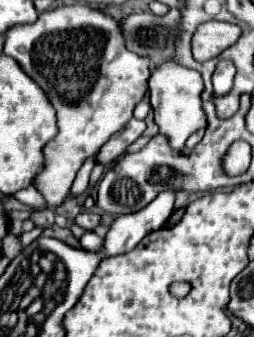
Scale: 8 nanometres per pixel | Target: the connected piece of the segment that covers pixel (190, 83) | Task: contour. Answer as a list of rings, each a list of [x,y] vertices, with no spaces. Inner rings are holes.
[[[163,62],[151,70],[149,78],[149,96],[151,106],[155,112],[155,124],[159,132],[169,136],[169,144],[175,150],[183,150],[185,140],[199,128],[205,126],[205,112],[201,108],[201,92],[203,92],[203,78],[197,70],[179,66],[175,62]]]

